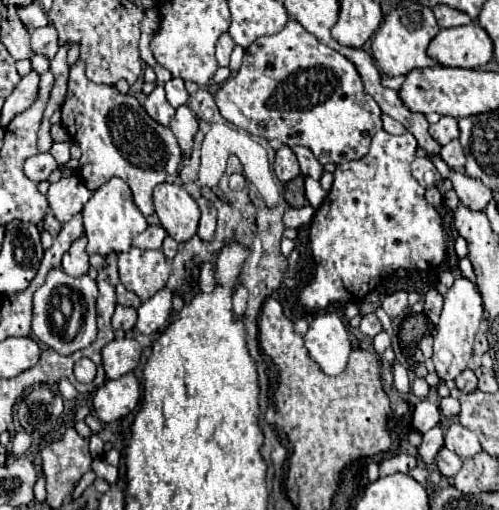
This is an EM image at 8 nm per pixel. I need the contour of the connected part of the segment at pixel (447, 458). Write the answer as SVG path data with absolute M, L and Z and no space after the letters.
M441 448L441 450L439 450L435 462L437 462L439 472L441 472L443 476L447 476L447 478L453 478L453 476L461 470L461 464L463 464L461 458L459 458L455 452L447 450L447 448Z

